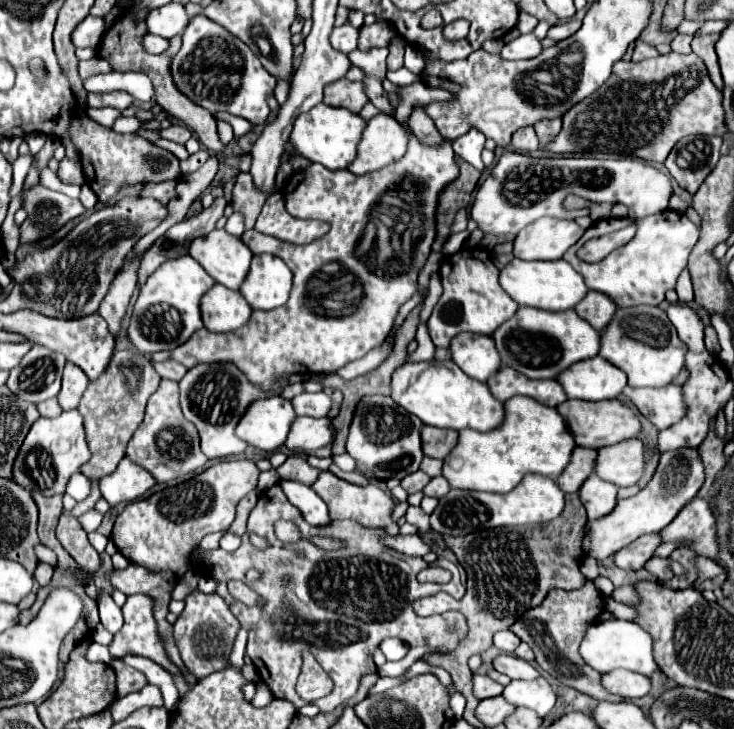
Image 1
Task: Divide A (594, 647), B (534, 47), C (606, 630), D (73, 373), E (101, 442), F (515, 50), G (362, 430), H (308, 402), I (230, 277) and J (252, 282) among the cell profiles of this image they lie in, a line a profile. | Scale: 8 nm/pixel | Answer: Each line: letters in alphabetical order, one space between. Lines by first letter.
A C
B F
D
E
G
H
I
J

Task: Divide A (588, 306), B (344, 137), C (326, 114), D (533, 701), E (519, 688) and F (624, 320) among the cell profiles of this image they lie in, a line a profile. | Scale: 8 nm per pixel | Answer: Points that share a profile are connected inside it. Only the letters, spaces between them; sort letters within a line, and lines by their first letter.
A
B C
D E
F

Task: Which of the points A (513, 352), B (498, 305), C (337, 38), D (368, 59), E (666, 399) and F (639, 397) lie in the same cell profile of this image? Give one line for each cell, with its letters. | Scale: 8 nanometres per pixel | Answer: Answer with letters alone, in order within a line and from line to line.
A
B
C
D
E F

